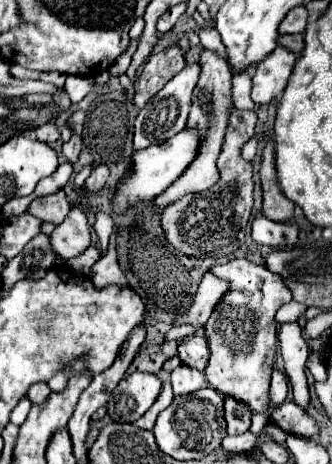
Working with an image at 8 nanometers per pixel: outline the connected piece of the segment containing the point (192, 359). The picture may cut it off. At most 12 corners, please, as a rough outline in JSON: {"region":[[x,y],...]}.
{"region":[[206,335],[178,345],[184,365],[204,371],[210,359]]}

